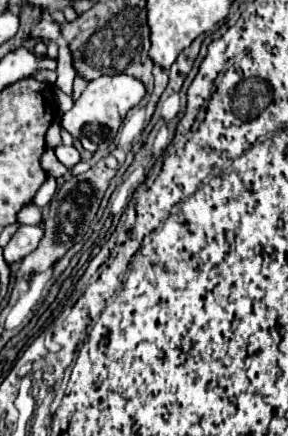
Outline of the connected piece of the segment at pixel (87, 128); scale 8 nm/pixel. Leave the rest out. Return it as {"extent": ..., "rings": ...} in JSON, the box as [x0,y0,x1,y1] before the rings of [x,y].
{"extent":[62,73,144,151],"rings":[[[126,73],[118,75],[104,75],[88,83],[80,99],[74,101],[74,107],[62,115],[62,129],[66,129],[74,139],[78,139],[86,151],[98,151],[108,149],[118,133],[118,127],[122,125],[126,113],[138,105],[144,97],[144,83],[136,77],[130,77]]]}

